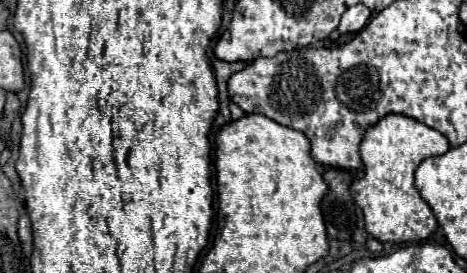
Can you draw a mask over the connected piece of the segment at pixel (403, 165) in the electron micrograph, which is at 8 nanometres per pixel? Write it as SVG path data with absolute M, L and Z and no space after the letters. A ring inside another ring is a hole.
M387 115L377 125L373 125L367 135L361 141L361 159L365 163L365 177L355 181L351 185L351 193L357 201L357 205L363 209L365 217L365 229L369 235L373 235L377 241L385 243L411 243L411 241L427 241L439 227L431 207L421 199L417 187L415 187L415 169L427 159L427 157L439 157L445 155L451 149L445 135L439 131L411 119L405 115Z

